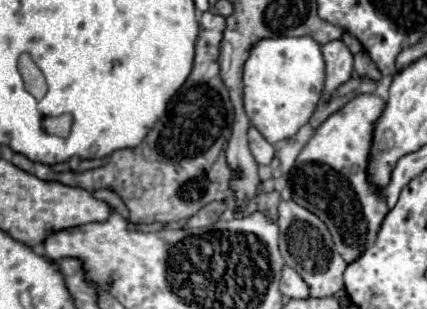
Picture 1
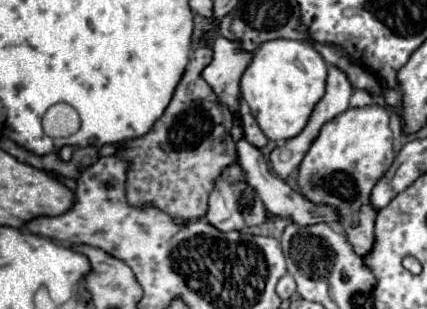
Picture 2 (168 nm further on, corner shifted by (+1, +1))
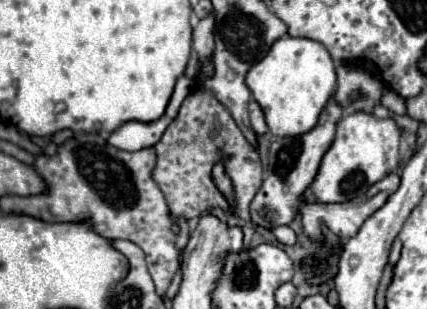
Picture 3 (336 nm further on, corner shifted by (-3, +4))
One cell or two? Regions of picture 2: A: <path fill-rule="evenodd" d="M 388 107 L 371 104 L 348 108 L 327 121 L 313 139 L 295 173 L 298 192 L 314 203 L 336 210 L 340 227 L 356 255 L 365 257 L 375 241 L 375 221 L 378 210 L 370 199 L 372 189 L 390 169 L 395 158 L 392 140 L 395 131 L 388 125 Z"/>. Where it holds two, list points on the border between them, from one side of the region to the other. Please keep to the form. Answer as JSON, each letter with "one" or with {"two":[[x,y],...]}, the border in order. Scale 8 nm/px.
{"A":"one"}

